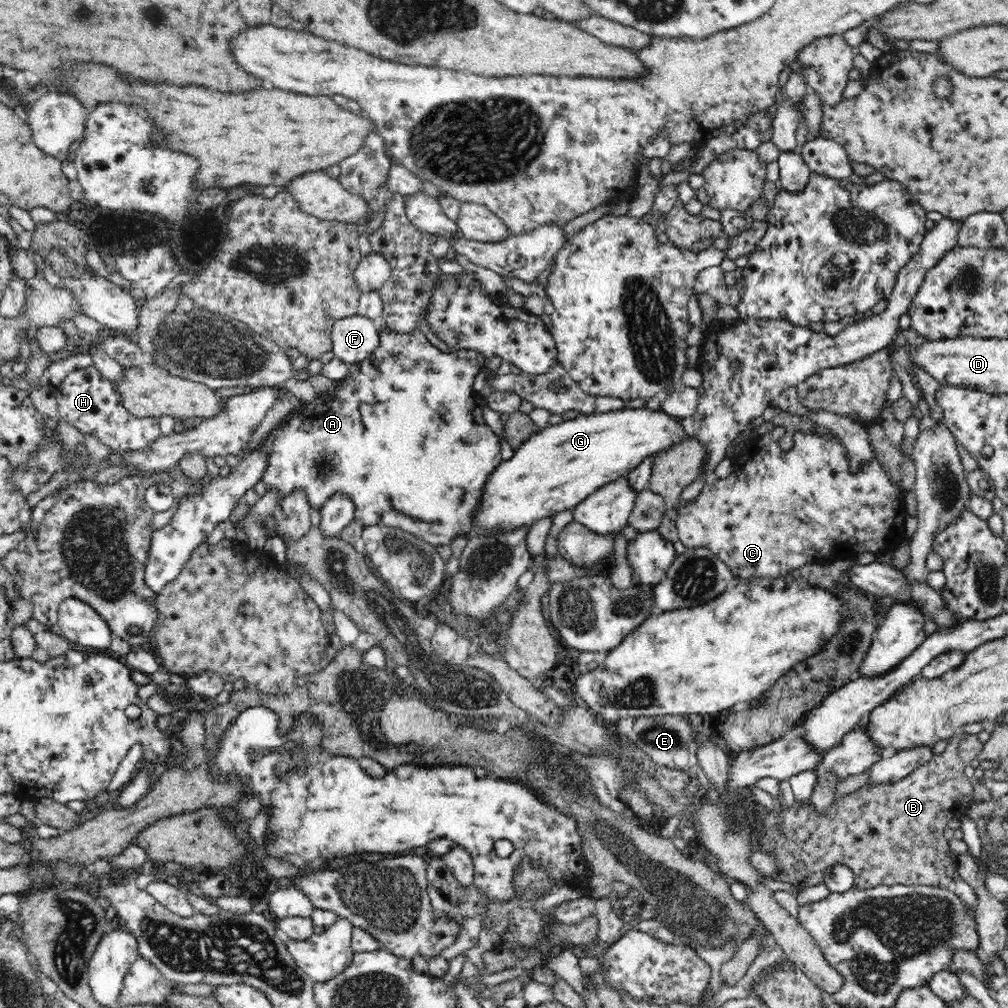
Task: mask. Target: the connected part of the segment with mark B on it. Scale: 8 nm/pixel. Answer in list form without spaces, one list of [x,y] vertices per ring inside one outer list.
[[[963,731],[956,732],[956,734],[949,740],[946,744],[946,748],[942,754],[933,755],[933,757],[922,766],[914,769],[906,778],[903,778],[899,781],[894,781],[892,784],[883,784],[883,785],[872,785],[868,787],[868,785],[862,786],[859,790],[854,793],[848,794],[848,796],[844,796],[844,800],[842,800],[842,804],[837,806],[836,804],[832,804],[831,808],[828,809],[826,814],[822,814],[822,816],[818,816],[816,812],[814,812],[813,808],[811,808],[807,804],[795,804],[788,810],[788,812],[784,812],[782,816],[777,816],[776,814],[772,814],[772,812],[767,812],[764,810],[764,819],[763,819],[763,839],[761,840],[761,848],[762,851],[774,851],[776,856],[776,864],[780,867],[779,871],[776,872],[773,877],[776,881],[781,881],[785,883],[792,883],[795,885],[798,890],[809,887],[823,884],[822,874],[831,868],[832,866],[846,866],[852,870],[852,873],[855,877],[855,887],[856,888],[876,888],[880,885],[894,885],[894,884],[904,884],[904,885],[926,885],[929,887],[938,887],[945,889],[946,886],[952,881],[952,877],[956,872],[955,861],[956,854],[950,850],[948,845],[948,840],[943,836],[944,828],[947,828],[948,821],[952,818],[960,818],[962,816],[967,815],[967,809],[973,804],[972,801],[972,786],[966,786],[966,784],[962,784],[962,782],[966,782],[966,778],[954,778],[954,782],[950,782],[950,780],[946,780],[946,778],[942,778],[942,776],[956,776],[956,772],[964,766],[964,754],[962,752],[970,752],[970,756],[976,756],[983,749],[983,744],[979,741],[977,734],[966,734]]]

